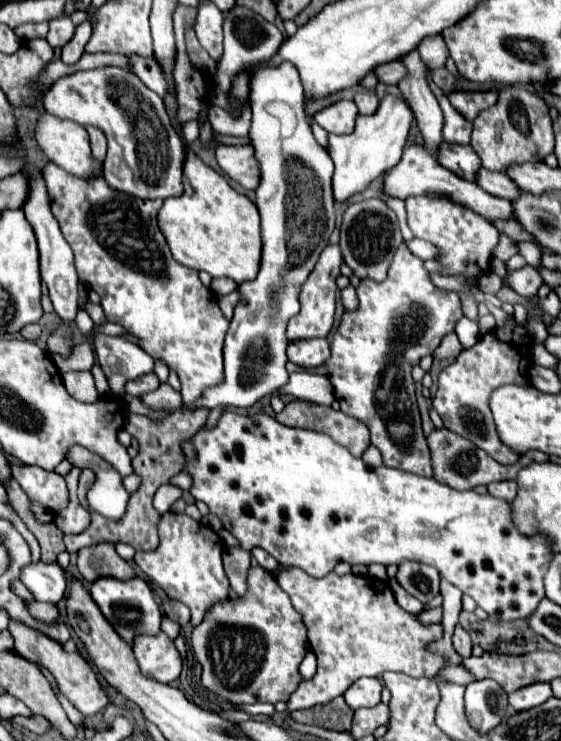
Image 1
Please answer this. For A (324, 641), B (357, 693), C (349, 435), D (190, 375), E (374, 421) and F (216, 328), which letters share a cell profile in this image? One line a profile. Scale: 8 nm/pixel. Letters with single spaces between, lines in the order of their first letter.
A
B
C
D F
E

